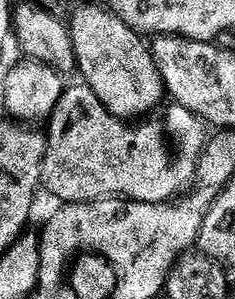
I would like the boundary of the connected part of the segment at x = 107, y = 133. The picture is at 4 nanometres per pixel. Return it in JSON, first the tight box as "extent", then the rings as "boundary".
{"extent":[42,86,208,204],"boundary":[[[70,86],[65,89],[58,102],[58,107],[62,111],[57,113],[58,121],[55,122],[54,129],[49,129],[48,132],[42,178],[45,187],[47,189],[50,187],[62,199],[60,201],[76,204],[117,197],[144,203],[174,202],[195,187],[199,179],[198,164],[208,145],[208,135],[206,136],[208,124],[198,113],[189,112],[187,108],[174,102],[155,124],[142,124],[137,128],[134,125],[137,123],[127,122],[121,116],[114,116],[88,86],[81,87]]]}

